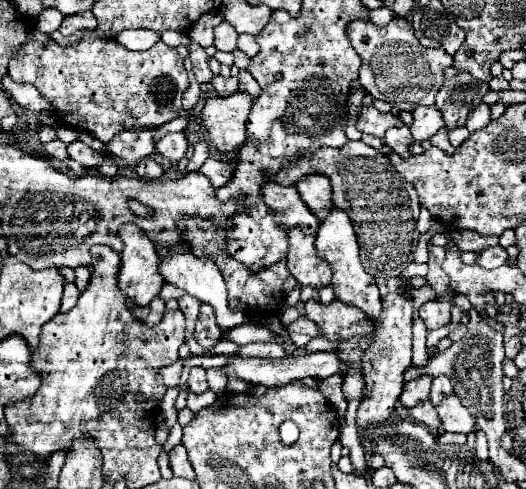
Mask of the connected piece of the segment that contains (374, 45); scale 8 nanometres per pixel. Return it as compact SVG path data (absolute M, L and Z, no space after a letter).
M395 17L387 27L353 21L349 25L349 39L363 59L359 83L375 99L391 103L399 111L413 111L417 105L435 103L435 93L443 83L443 69L453 63L453 57L441 49L423 47L407 19Z

